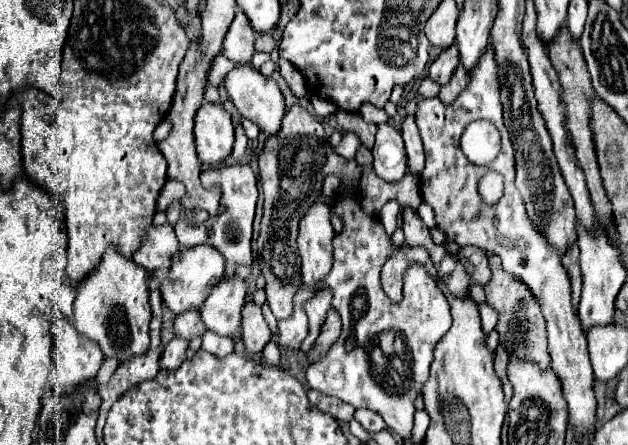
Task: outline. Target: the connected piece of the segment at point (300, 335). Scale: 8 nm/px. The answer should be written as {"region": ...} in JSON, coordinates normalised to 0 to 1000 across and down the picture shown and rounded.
{"region":[[[478,643],[475,652],[475,665],[471,665],[471,692],[468,692],[468,706],[455,719],[446,719],[443,724],[444,751],[441,755],[441,769],[446,780],[454,780],[467,789],[476,789],[482,764],[490,751],[490,712],[481,697],[481,683],[497,670],[500,656],[490,652],[487,643]]]}

